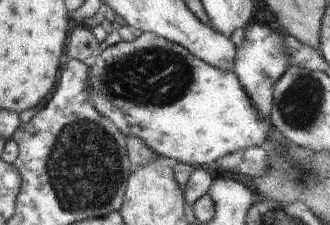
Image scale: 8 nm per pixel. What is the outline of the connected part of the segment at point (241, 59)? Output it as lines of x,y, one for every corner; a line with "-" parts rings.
251,21
244,26
244,38
236,47
234,56
234,73
240,84
244,86
244,92
248,94
248,100
256,106
256,110
269,120
272,111
272,90
274,84
288,70
288,54
286,54
286,40
284,34
275,32
267,24

